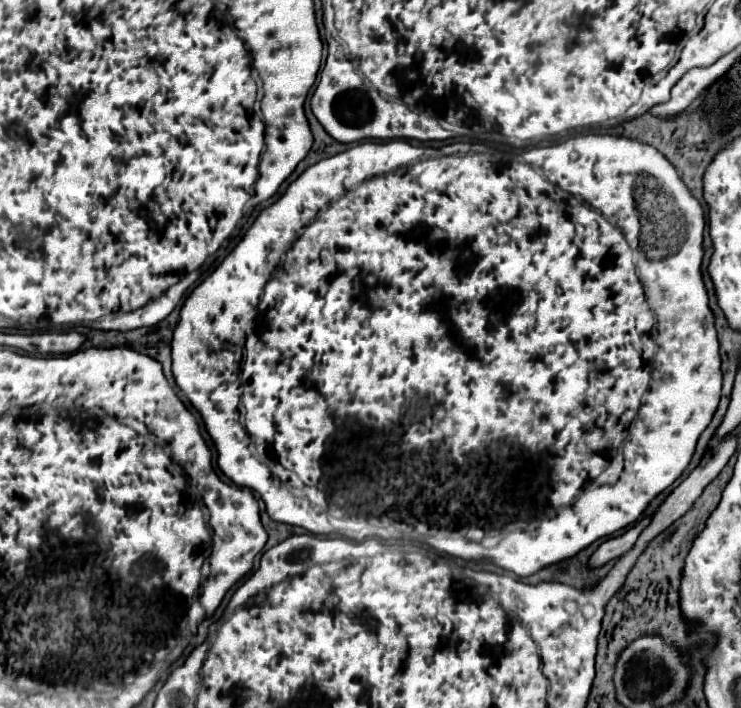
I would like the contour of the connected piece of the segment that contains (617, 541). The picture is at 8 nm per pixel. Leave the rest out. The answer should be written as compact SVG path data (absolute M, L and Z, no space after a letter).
M645 518L645 520L641 520L635 528L627 530L625 534L621 534L621 536L617 536L617 538L609 538L607 542L603 542L603 544L593 552L593 556L589 558L589 568L601 568L601 566L605 566L609 560L623 556L623 554L635 544L639 532L641 532L649 522L651 522L651 518Z

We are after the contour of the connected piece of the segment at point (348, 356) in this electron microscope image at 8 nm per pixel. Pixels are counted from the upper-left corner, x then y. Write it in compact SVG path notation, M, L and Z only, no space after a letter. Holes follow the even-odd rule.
M577 134L571 136L569 140L565 140L563 144L545 146L545 148L535 146L530 150L521 150L521 154L511 154L511 152L505 152L505 150L489 148L485 144L469 144L469 142L458 141L444 145L439 150L435 150L435 148L415 148L405 139L391 139L385 142L361 142L353 145L353 148L341 152L341 154L335 154L331 158L325 158L325 160L309 166L297 180L293 180L289 184L289 188L285 190L285 194L277 202L273 202L269 208L261 210L261 214L257 216L253 226L247 230L245 238L221 262L221 266L209 278L205 278L187 296L187 300L185 300L185 304L181 308L179 324L177 324L175 332L173 332L173 342L171 342L171 346L173 346L173 354L171 354L173 356L173 376L175 376L177 386L185 392L187 400L197 408L197 412L203 418L205 428L207 428L209 436L213 438L215 448L219 452L217 464L219 464L221 472L227 478L231 478L237 486L253 488L255 492L259 492L259 496L265 500L267 514L273 520L285 522L285 524L291 524L291 526L301 526L301 528L305 528L305 530L309 530L313 534L337 533L357 542L364 540L367 536L381 536L381 534L383 534L381 536L383 540L389 540L390 538L413 538L413 540L419 540L419 542L427 544L432 549L445 552L449 556L471 560L471 562L487 560L487 562L491 562L491 564L495 564L495 566L499 566L503 570L509 570L509 572L525 578L525 576L531 576L531 574L539 572L541 568L547 568L547 566L557 564L561 560L573 558L575 554L579 554L583 548L587 548L595 540L611 536L617 530L637 522L639 516L645 512L645 508L651 504L651 500L655 500L657 494L661 494L665 488L669 488L683 474L683 470L689 466L689 462L691 462L691 458L695 454L697 440L699 440L701 432L707 428L707 424L711 422L711 418L713 418L713 414L715 414L715 410L719 406L721 384L723 384L719 340L717 340L717 330L715 330L715 316L713 316L713 312L709 308L709 296L707 296L707 288L705 288L703 274L701 274L701 264L703 264L703 254L705 254L703 252L703 230L705 230L703 208L701 208L699 200L687 190L687 186L681 180L677 168L657 148L653 148L653 146L649 146L645 142L633 140L633 138L609 136L609 134ZM241 394L243 394L243 406L245 406L246 410L245 428L247 432L239 424L239 400L241 400ZM447 418L453 424L451 430L447 432L449 436L441 436L441 434L437 436L433 430L439 424L443 424L443 420L447 420ZM629 424L633 424L633 442L625 440L625 438L629 438L627 436L627 430L631 428ZM249 444L253 444L255 458L249 452ZM345 444L349 444L349 460L347 462L341 460L341 456L345 458ZM621 444L623 444L623 456L625 456L625 470L623 470L621 478L617 480L617 484L596 486L593 481L605 470L605 466L609 466L609 460L617 454ZM425 454L431 460L429 464L425 464ZM344 498L363 498L363 502L359 502L359 506L355 506L355 515L351 515L348 511L344 510ZM513 522L527 522L527 526L513 528ZM469 528L481 528L487 534L491 534L491 532L501 532L503 534L509 528L513 528L513 530L503 540L499 540L493 548L485 548L483 544L471 544L471 540L467 540L463 536L447 538L451 534L457 534L457 532L469 530Z

